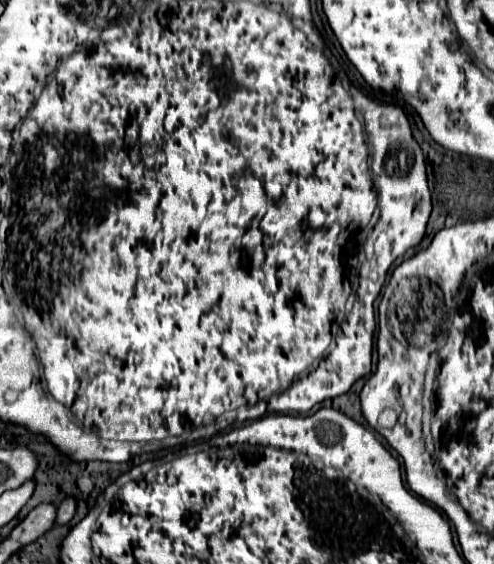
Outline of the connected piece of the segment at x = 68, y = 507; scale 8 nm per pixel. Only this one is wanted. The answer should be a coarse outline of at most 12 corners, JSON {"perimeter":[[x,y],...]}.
{"perimeter":[[72,499],[58,505],[54,525],[66,525],[76,511]]}

